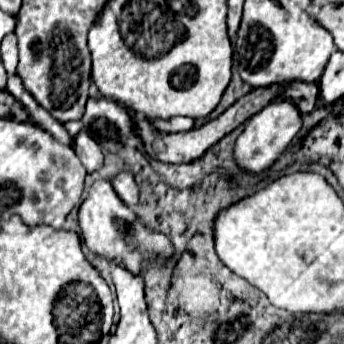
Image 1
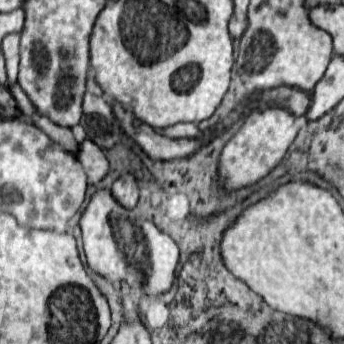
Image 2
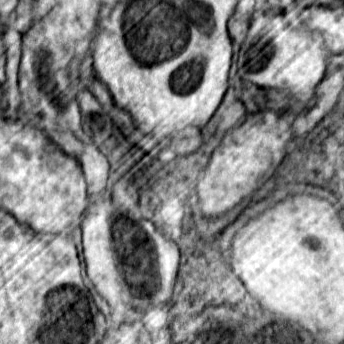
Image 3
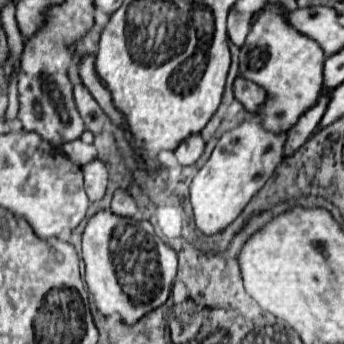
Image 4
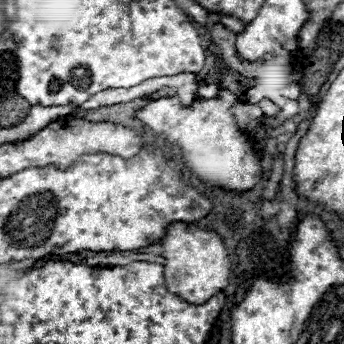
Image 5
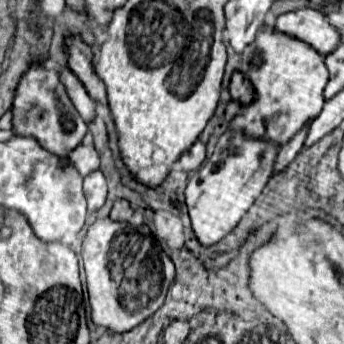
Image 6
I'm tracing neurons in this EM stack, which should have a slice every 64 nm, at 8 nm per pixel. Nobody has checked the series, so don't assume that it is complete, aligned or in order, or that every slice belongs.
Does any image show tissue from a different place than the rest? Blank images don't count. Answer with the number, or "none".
5

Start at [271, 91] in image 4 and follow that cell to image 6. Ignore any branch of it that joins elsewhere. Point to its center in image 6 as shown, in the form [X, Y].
[289, 78]

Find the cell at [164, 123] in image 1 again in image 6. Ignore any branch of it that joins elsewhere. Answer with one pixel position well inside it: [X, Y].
[191, 161]

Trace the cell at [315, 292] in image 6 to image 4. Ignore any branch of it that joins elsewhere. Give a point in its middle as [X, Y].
[302, 267]

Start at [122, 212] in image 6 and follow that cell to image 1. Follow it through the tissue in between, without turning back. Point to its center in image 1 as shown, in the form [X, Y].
[125, 185]

